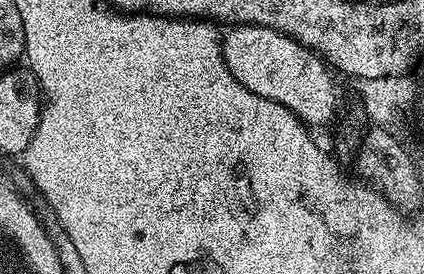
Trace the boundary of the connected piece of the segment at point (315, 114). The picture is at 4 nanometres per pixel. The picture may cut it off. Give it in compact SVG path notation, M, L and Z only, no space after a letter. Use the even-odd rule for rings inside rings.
M234 25L230 30L233 31L226 33L221 43L221 55L231 76L243 88L255 92L255 96L275 100L275 104L283 104L309 128L325 126L338 117L343 95L333 79L334 71L320 54L271 28Z

